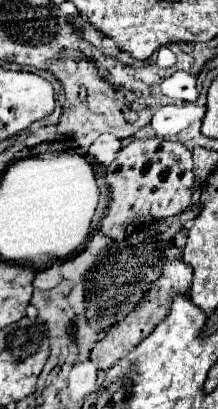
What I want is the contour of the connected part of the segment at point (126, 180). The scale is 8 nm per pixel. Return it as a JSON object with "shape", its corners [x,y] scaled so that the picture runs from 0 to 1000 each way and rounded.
{"shape":[[[743,335],[615,340],[541,369],[541,384],[486,418],[486,443],[505,452],[505,501],[459,545],[459,570],[560,589],[624,555],[826,526],[844,506],[881,496],[881,374],[826,345],[771,345]]]}

